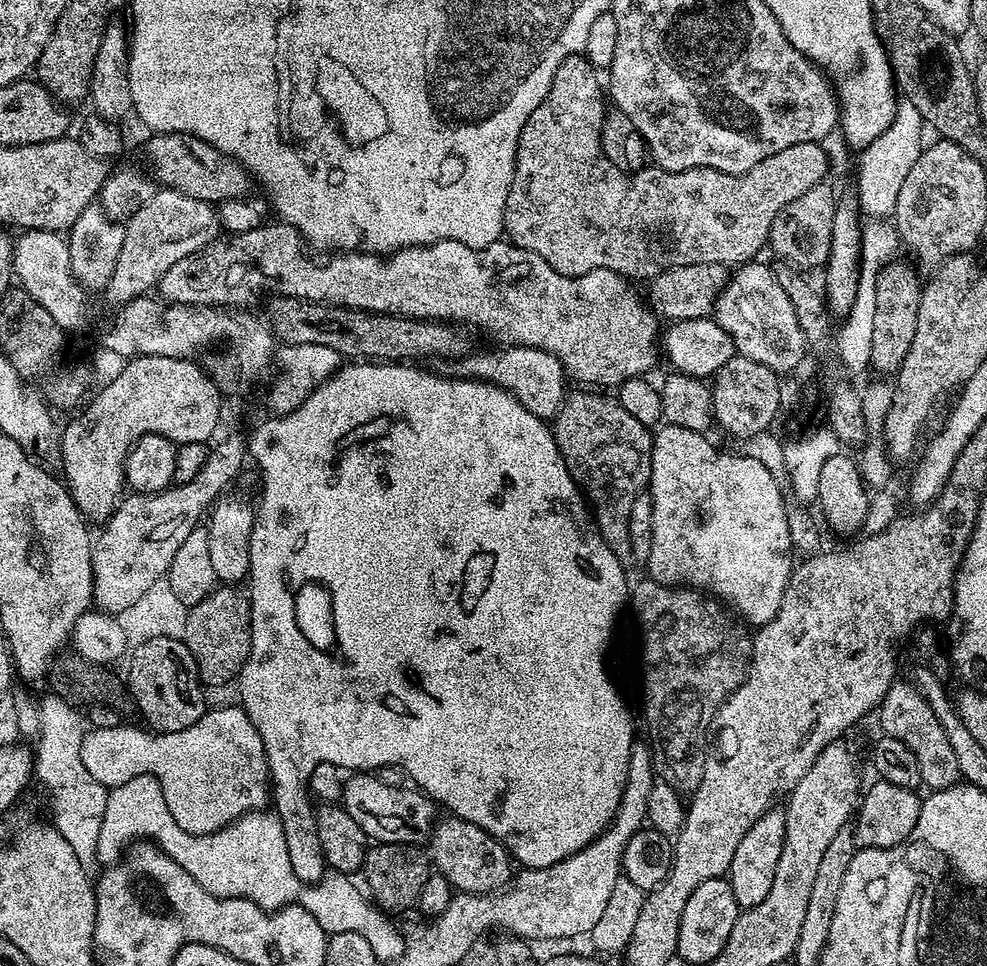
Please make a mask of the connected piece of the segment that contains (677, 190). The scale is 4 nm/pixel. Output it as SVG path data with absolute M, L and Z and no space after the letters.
M583 54L565 55L564 61L561 62L554 74L546 98L530 114L526 126L522 126L518 146L516 147L514 178L506 198L504 236L511 243L517 244L522 250L530 250L534 254L538 254L547 264L554 266L554 270L558 270L558 274L581 276L590 270L605 268L606 270L614 270L619 276L651 278L657 272L662 272L665 268L673 268L674 266L694 266L695 264L739 266L755 261L759 257L756 255L768 244L768 235L776 215L787 204L794 202L794 198L802 198L802 194L806 194L806 190L810 190L816 184L821 183L825 179L824 175L830 171L828 156L824 152L823 143L820 142L798 142L798 146L786 146L786 150L778 150L778 154L770 154L770 158L762 158L762 162L758 162L758 166L754 166L737 176L719 172L713 168L692 168L686 173L688 184L668 184L669 177L664 169L655 166L645 166L639 172L631 174L618 170L618 166L614 166L614 162L610 162L610 158L606 158L606 154L602 150L600 130L606 111L606 92L602 87L601 77L599 80L596 76L599 76L597 69L592 67L592 63L587 56Z

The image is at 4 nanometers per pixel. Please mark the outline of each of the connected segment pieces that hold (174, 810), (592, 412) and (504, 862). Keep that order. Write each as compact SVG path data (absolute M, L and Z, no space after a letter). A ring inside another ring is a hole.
M239 705L207 709L202 718L186 730L157 733L140 728L121 722L113 727L92 728L85 733L80 752L82 763L94 780L106 789L125 785L130 778L140 775L155 776L171 817L182 830L195 836L214 833L245 813L259 811L267 805L270 777L265 747L258 730Z
M600 390L569 391L560 403L554 419L551 421L552 436L556 440L558 450L576 479L576 487L584 494L590 505L596 529L600 537L610 546L610 550L621 562L632 560L630 550L630 506L634 506L634 498L649 487L652 478L652 437L649 425L638 422L627 410L622 410L619 399L603 396Z
M451 814L435 821L432 835L426 841L426 855L431 867L445 876L456 892L491 894L513 879L514 860L507 848L474 822L460 820Z

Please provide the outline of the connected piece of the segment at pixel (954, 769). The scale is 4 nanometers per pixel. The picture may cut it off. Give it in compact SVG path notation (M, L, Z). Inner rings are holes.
M893 682L878 705L879 712L879 731L890 738L898 738L898 742L906 742L906 746L910 746L910 754L918 758L920 783L925 789L953 788L955 784L961 783L962 777L958 770L958 761L954 758L954 749L950 747L950 741L946 739L930 702L926 702L915 684Z

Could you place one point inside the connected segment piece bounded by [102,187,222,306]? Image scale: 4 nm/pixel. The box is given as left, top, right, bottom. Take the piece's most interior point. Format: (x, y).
(171, 225)

